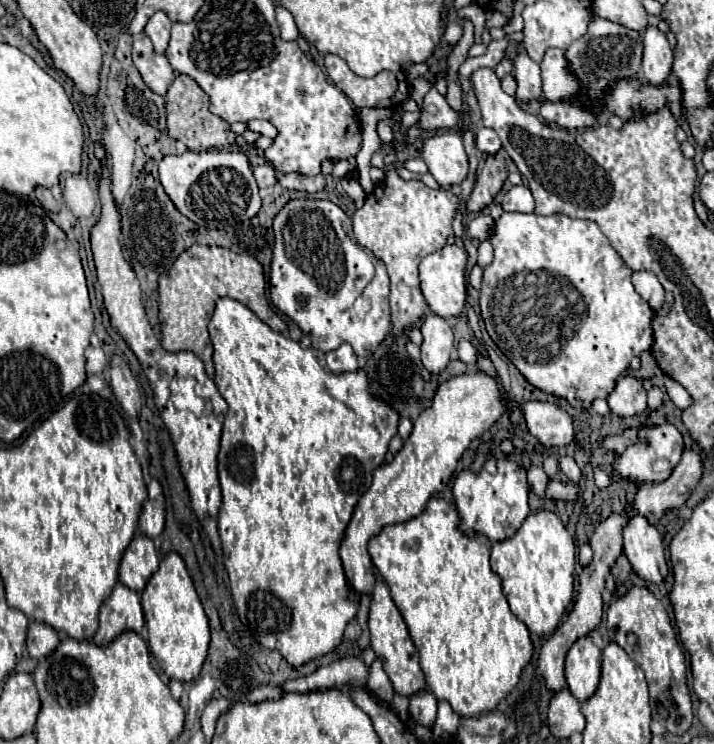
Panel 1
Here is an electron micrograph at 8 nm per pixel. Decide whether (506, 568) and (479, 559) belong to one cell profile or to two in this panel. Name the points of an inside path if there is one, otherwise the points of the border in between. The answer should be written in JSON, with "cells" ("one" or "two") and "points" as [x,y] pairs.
{"cells":"two","points":[[493,544],[490,553],[492,569],[502,578],[503,592],[512,613],[526,625],[533,636]]}

